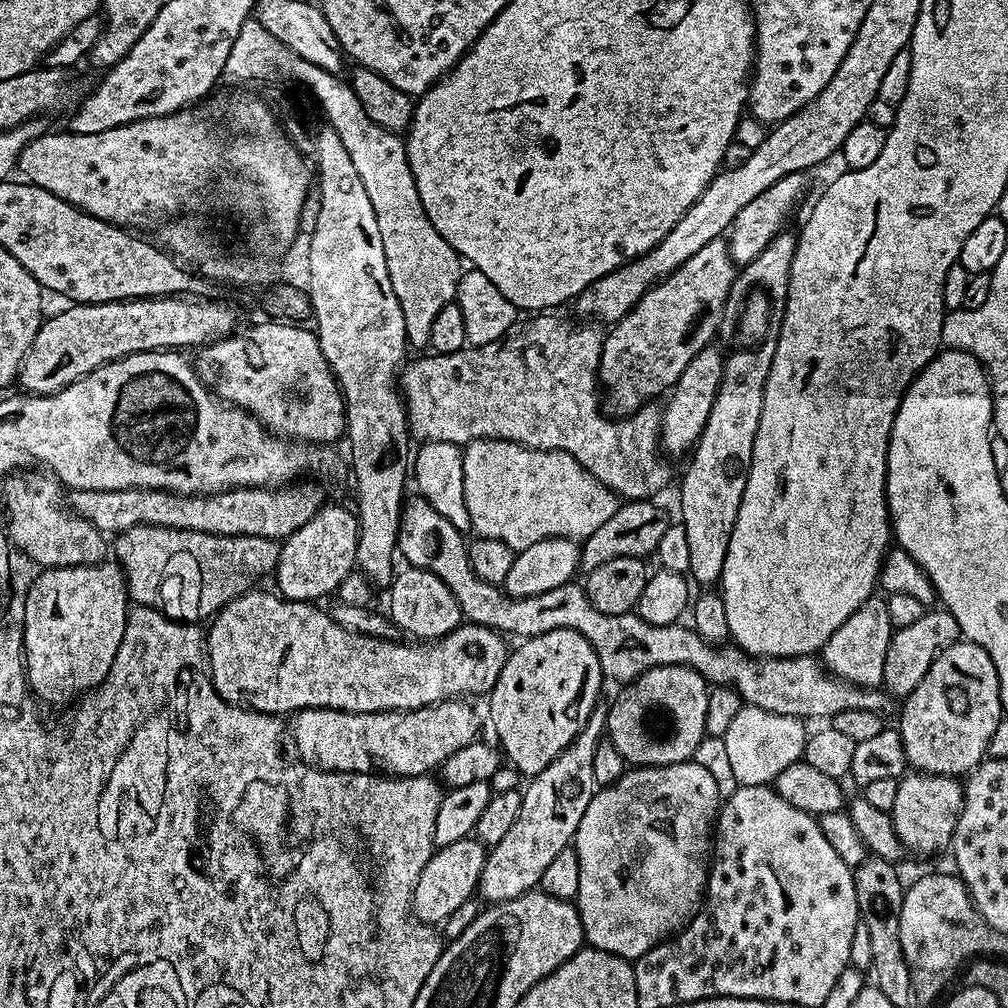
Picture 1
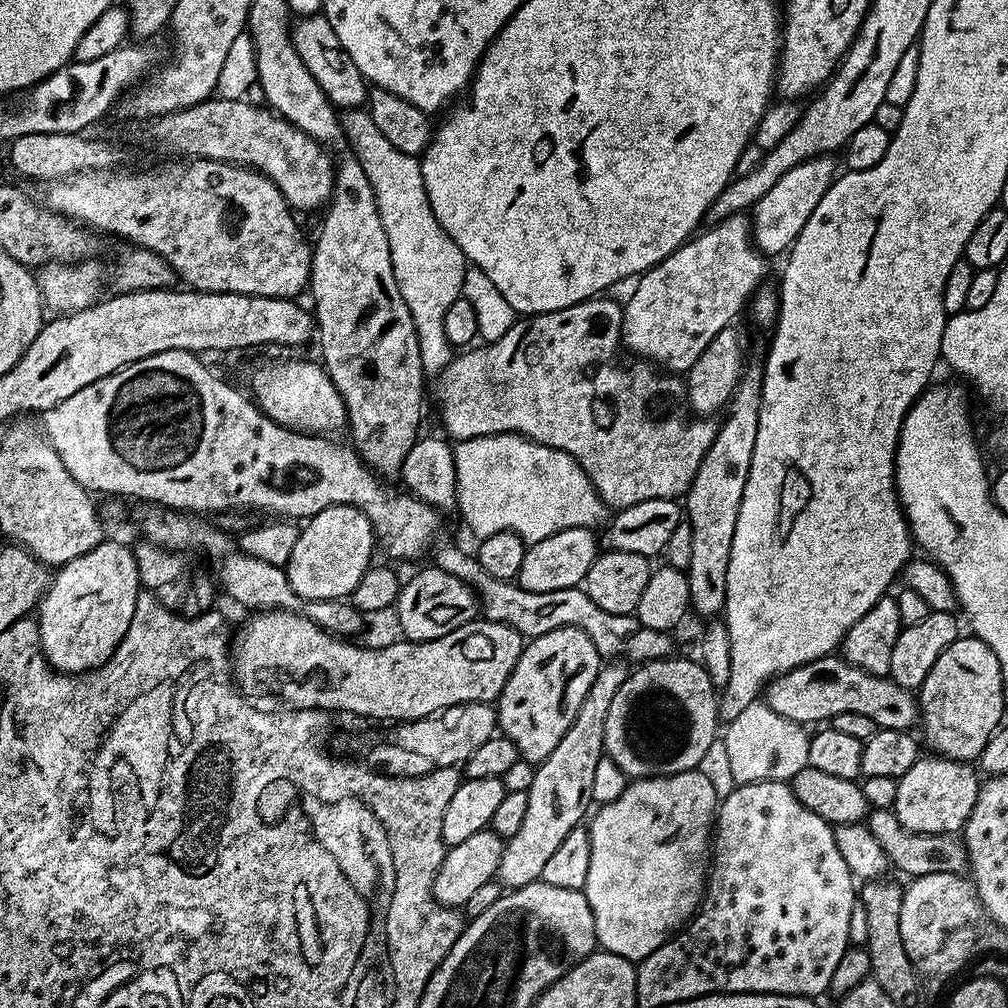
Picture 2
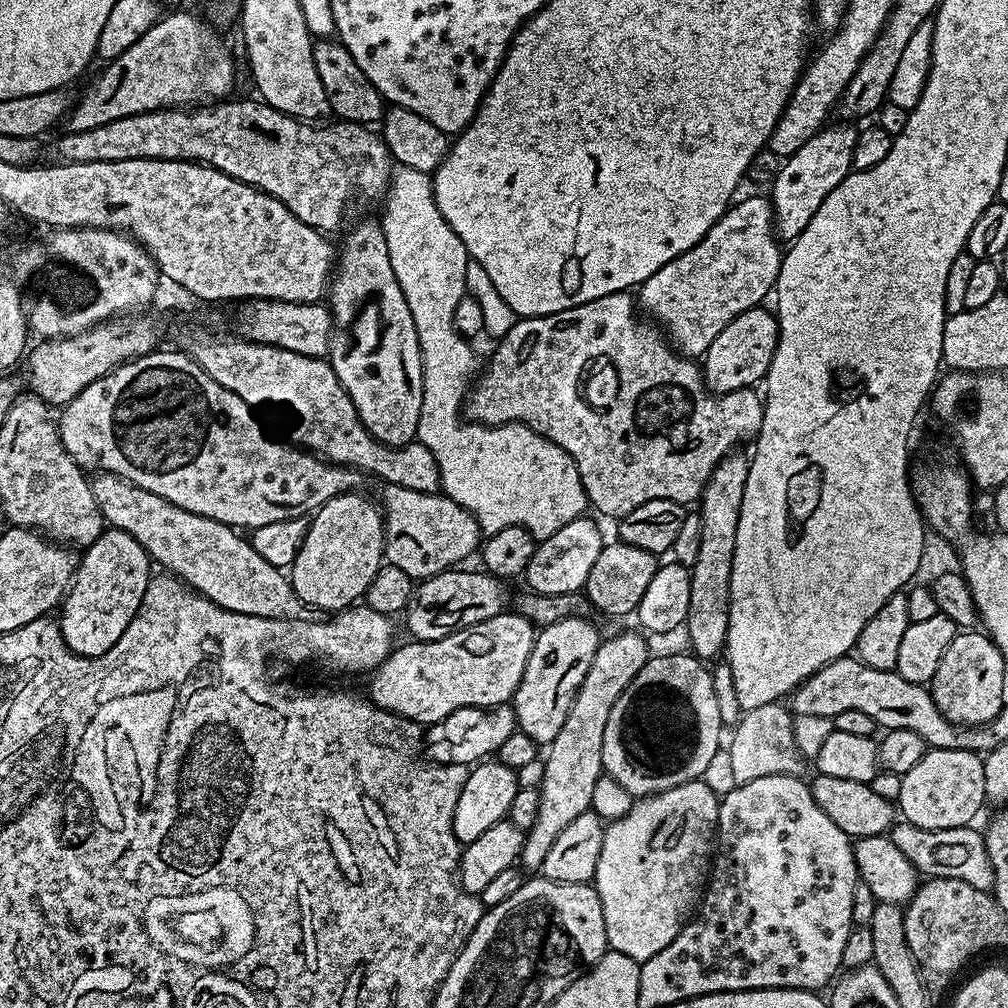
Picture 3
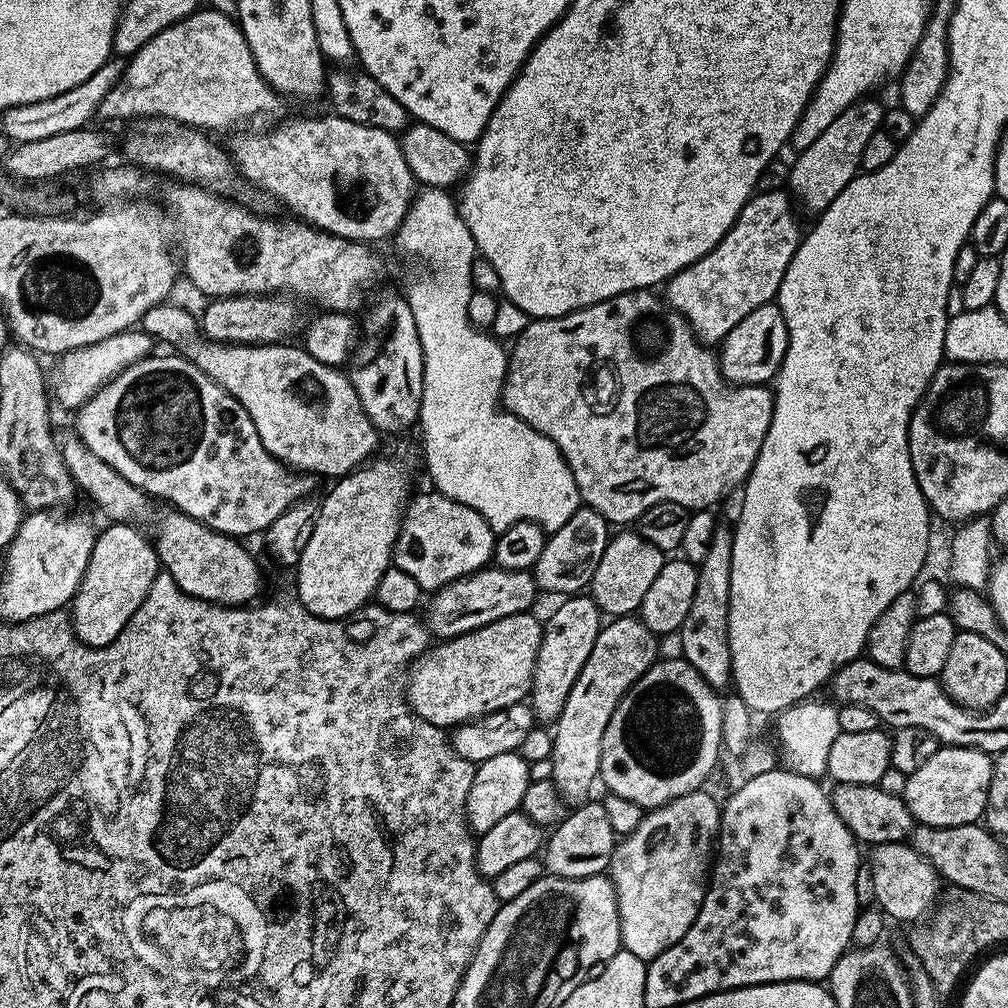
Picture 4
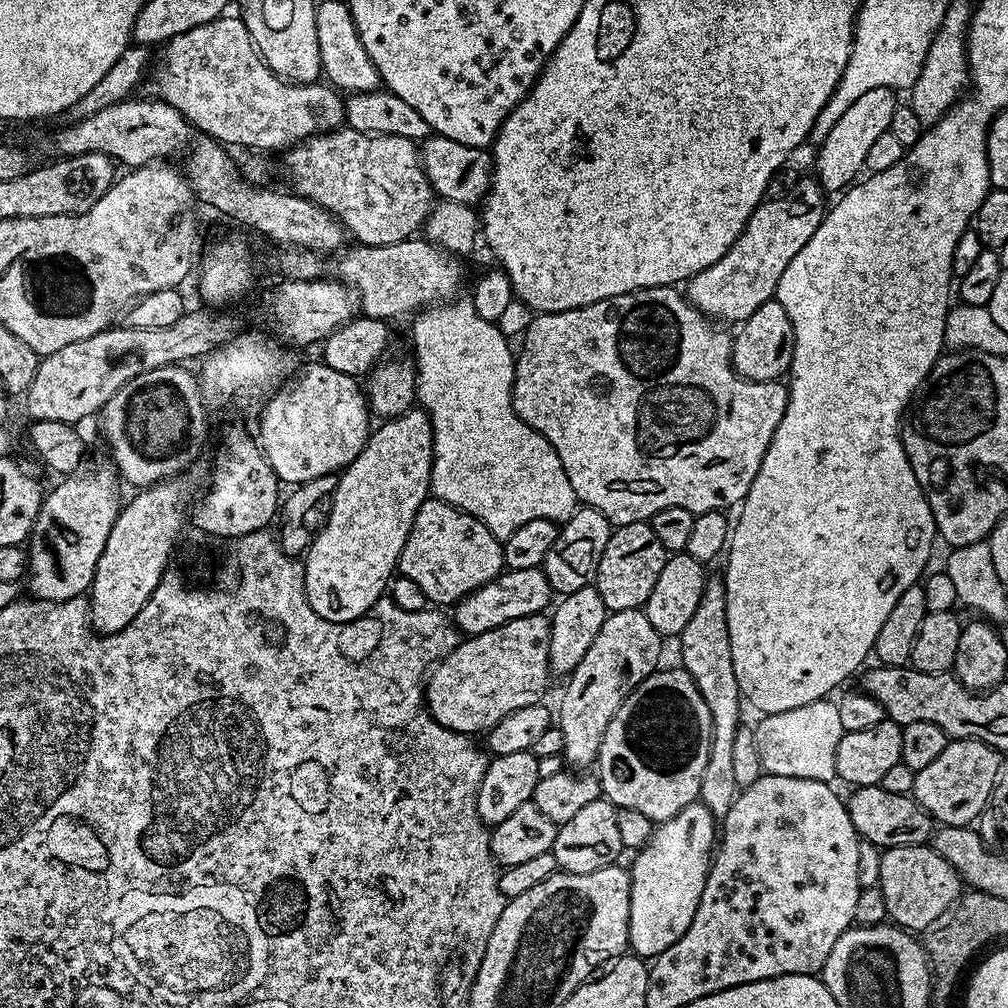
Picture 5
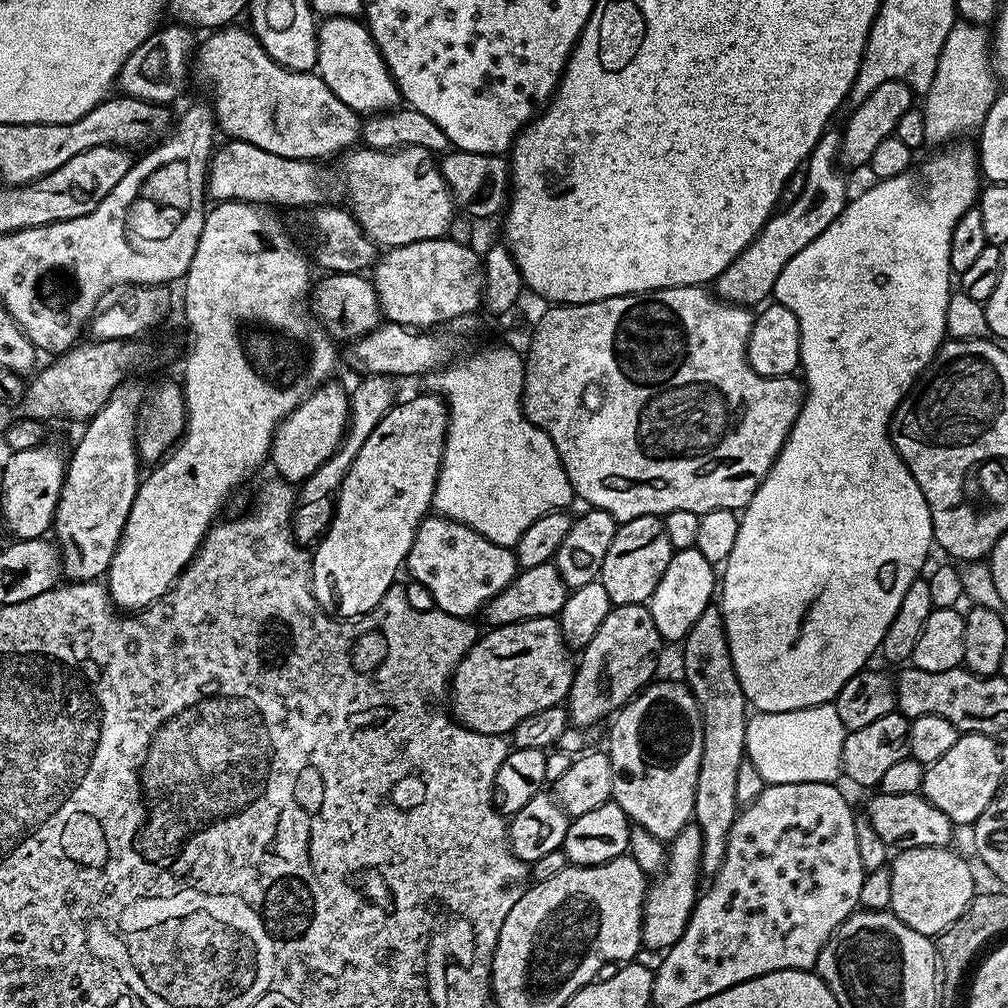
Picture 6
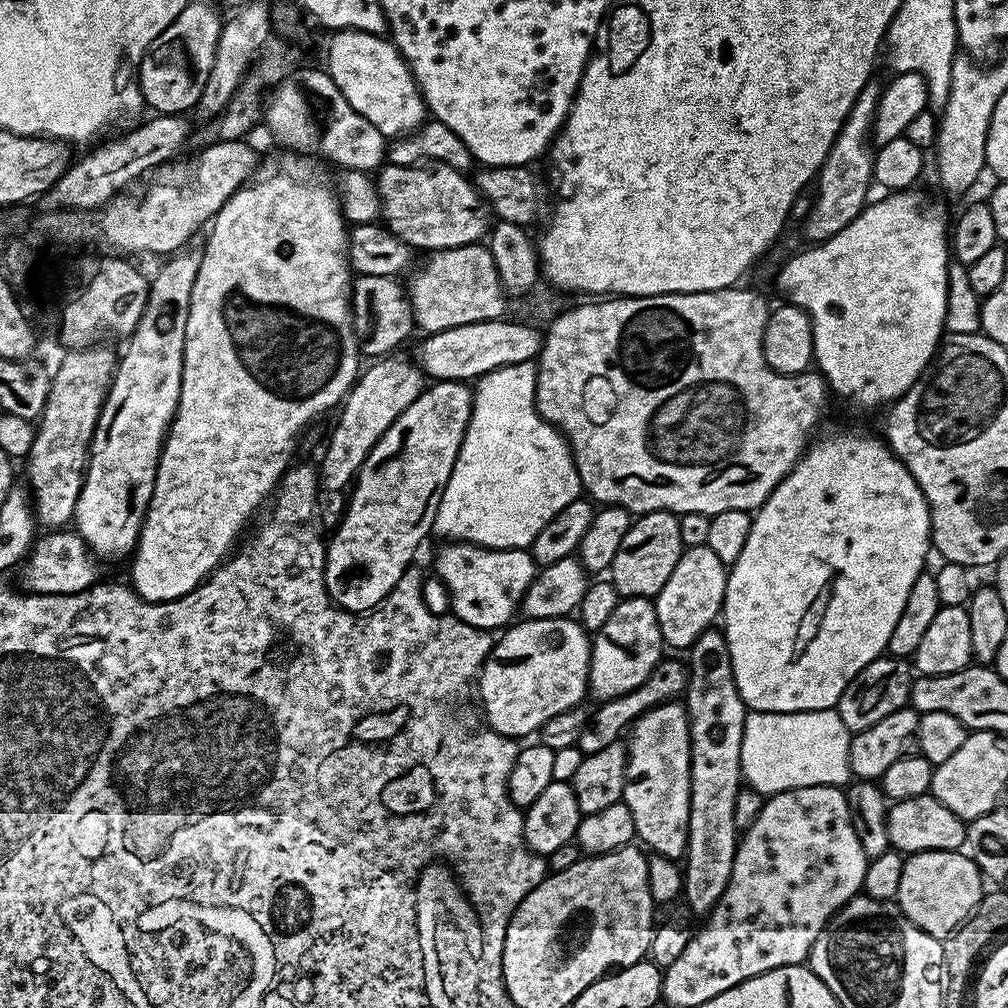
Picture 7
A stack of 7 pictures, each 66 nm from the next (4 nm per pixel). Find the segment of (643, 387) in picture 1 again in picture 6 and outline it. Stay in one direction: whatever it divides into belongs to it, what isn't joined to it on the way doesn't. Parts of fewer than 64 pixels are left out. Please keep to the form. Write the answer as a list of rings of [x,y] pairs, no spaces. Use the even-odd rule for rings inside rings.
[[[827,142],[816,144],[806,161],[807,168],[808,173],[804,176],[804,189],[801,190],[800,197],[785,212],[780,210],[769,216],[755,240],[742,250],[740,257],[730,262],[727,270],[715,281],[715,291],[723,299],[741,306],[753,306],[752,304],[764,299],[767,301],[773,295],[778,274],[782,274],[786,262],[790,262],[790,258],[810,246],[810,242],[814,242],[814,238],[818,238],[822,230],[830,227],[848,205],[850,191],[844,185],[845,173],[838,163],[837,145]]]

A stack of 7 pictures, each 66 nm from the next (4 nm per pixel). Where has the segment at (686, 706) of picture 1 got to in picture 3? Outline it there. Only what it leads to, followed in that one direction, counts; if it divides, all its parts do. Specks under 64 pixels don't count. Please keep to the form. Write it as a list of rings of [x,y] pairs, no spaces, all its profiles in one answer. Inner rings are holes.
[[[687,651],[684,652],[672,652],[669,656],[649,655],[646,666],[642,666],[642,670],[638,670],[634,682],[630,682],[630,686],[626,686],[626,690],[622,690],[618,702],[614,702],[614,710],[610,710],[610,719],[606,721],[606,734],[602,738],[602,762],[604,763],[604,772],[612,776],[614,780],[634,798],[653,796],[662,790],[670,790],[674,786],[682,786],[682,782],[701,779],[701,777],[705,775],[704,771],[716,760],[716,751],[720,748],[722,725],[718,712],[718,700],[714,694],[712,673],[709,665],[701,660],[699,656],[689,654]]]

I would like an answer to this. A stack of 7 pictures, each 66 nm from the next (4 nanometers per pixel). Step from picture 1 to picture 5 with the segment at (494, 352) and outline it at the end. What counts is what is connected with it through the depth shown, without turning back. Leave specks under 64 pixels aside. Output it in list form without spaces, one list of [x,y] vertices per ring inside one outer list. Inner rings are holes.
[[[672,286],[663,288],[640,288],[636,292],[627,292],[626,294],[618,294],[614,298],[606,298],[602,302],[594,302],[590,306],[582,306],[574,310],[566,310],[565,312],[541,312],[533,315],[530,326],[525,330],[522,339],[519,341],[520,352],[515,353],[516,358],[516,377],[514,378],[514,386],[512,387],[512,405],[518,414],[518,418],[522,418],[522,422],[526,422],[526,426],[530,426],[538,434],[542,434],[542,438],[546,438],[546,442],[550,442],[550,446],[558,454],[558,458],[562,462],[562,470],[566,470],[566,478],[570,478],[570,486],[574,486],[574,494],[577,501],[581,505],[593,508],[601,512],[608,519],[608,523],[613,526],[621,524],[633,524],[639,520],[651,521],[654,514],[658,514],[667,508],[681,508],[682,510],[690,510],[693,514],[701,512],[719,512],[728,510],[728,507],[739,505],[746,498],[746,494],[750,490],[750,486],[754,482],[754,478],[758,474],[758,470],[762,466],[762,458],[766,458],[766,450],[770,446],[770,442],[774,438],[774,430],[778,430],[778,422],[782,422],[782,414],[788,405],[788,385],[784,382],[775,380],[746,380],[732,369],[732,338],[733,333],[727,332],[727,327],[721,326],[717,321],[707,317],[703,312],[699,312],[692,305],[683,291],[677,290]]]

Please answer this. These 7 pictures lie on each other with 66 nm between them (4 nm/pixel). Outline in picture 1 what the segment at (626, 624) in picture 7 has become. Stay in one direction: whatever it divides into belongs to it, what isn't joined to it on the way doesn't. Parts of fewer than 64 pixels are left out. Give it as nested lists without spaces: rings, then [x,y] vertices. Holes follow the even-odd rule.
[[[597,706],[574,742],[570,742],[570,746],[566,746],[566,750],[558,754],[546,770],[527,781],[528,789],[526,784],[514,826],[510,826],[502,842],[491,845],[486,852],[478,892],[488,899],[489,905],[501,904],[533,891],[539,885],[546,866],[550,866],[557,854],[562,854],[562,850],[573,843],[578,822],[582,822],[586,806],[590,806],[598,791],[594,778],[594,750],[598,750],[605,732],[606,712]]]

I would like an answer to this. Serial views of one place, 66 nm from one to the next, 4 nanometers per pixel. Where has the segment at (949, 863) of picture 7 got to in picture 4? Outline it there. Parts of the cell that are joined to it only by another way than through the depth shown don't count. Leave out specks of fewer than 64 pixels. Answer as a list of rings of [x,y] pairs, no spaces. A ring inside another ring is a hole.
[[[911,843],[878,844],[871,849],[872,861],[867,861],[867,868],[874,878],[875,903],[885,917],[896,920],[916,922],[929,915],[937,903],[936,895],[940,892],[942,878],[934,866],[915,852]]]

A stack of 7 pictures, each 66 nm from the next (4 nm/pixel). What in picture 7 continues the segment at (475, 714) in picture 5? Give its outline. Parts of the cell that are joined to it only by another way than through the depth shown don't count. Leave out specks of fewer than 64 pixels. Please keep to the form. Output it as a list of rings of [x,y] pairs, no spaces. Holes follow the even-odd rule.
[[[551,616],[550,618],[542,618],[541,620],[524,618],[521,619],[521,621],[521,624],[516,622],[503,629],[502,635],[504,635],[504,637],[502,637],[501,640],[497,639],[495,643],[493,643],[492,651],[489,652],[487,660],[485,660],[478,669],[478,704],[482,709],[482,715],[487,727],[509,738],[521,738],[520,736],[528,736],[531,732],[539,733],[541,729],[543,729],[544,724],[550,722],[550,718],[554,718],[554,714],[560,714],[571,708],[583,705],[585,703],[584,695],[587,697],[590,692],[588,686],[588,667],[590,666],[590,658],[592,657],[592,640],[590,636],[584,633],[583,626],[575,624],[575,619],[562,616]]]

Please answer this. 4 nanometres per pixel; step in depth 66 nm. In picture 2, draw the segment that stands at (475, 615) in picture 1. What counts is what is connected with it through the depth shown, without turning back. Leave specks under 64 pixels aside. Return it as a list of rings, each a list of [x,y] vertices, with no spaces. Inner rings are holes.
[[[437,543],[434,548],[434,556],[435,552],[435,567],[446,570],[446,574],[454,574],[454,578],[458,578],[465,586],[476,593],[478,608],[483,619],[502,622],[506,626],[518,630],[518,634],[522,637],[531,638],[542,634],[550,634],[550,630],[558,630],[559,628],[577,628],[588,635],[590,642],[594,642],[594,650],[598,650],[601,658],[619,658],[624,662],[633,662],[632,660],[647,662],[649,660],[662,660],[673,655],[674,648],[672,648],[671,635],[668,632],[659,632],[650,626],[646,626],[642,621],[637,620],[635,615],[610,614],[606,610],[594,606],[594,602],[590,602],[590,598],[584,593],[583,587],[546,590],[545,592],[526,590],[520,587],[519,583],[511,580],[490,578],[490,574],[486,574],[486,570],[482,570],[482,566],[476,561],[475,555],[471,551],[463,552],[456,544]],[[836,654],[776,676],[768,681],[762,700],[774,714],[805,726],[830,722],[838,714],[863,714],[871,718],[877,728],[903,732],[911,729],[911,724],[918,720],[918,700],[909,689],[898,686],[888,676],[870,674]]]

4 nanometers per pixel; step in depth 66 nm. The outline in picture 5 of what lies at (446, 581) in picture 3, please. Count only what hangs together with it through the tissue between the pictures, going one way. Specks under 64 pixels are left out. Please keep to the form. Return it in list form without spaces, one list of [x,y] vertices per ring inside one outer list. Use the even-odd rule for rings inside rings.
[[[531,568],[530,570],[505,570],[492,580],[486,586],[482,586],[478,590],[474,590],[468,596],[463,596],[454,606],[454,623],[465,637],[477,636],[491,628],[502,626],[506,622],[514,622],[514,618],[526,618],[527,616],[535,616],[545,611],[551,600],[554,599],[552,588],[548,584],[543,571],[540,568]]]

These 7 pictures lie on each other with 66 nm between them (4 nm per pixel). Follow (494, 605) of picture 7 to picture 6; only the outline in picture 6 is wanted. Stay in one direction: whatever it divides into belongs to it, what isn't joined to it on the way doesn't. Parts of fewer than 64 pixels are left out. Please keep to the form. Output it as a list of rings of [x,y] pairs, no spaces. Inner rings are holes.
[[[439,514],[424,517],[408,551],[406,572],[415,583],[430,590],[433,605],[448,616],[475,617],[475,612],[507,588],[518,575],[516,554],[512,548],[490,542],[465,524]]]

